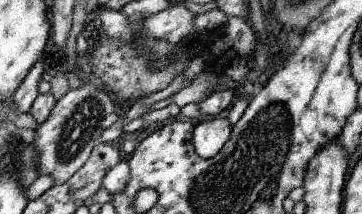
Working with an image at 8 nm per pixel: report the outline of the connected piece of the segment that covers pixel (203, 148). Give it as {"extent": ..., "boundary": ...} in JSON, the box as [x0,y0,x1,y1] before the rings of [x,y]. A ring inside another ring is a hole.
{"extent":[193,115,232,159],"boundary":[[[226,115],[202,118],[193,130],[195,151],[203,159],[212,158],[226,144],[232,127]]]}

